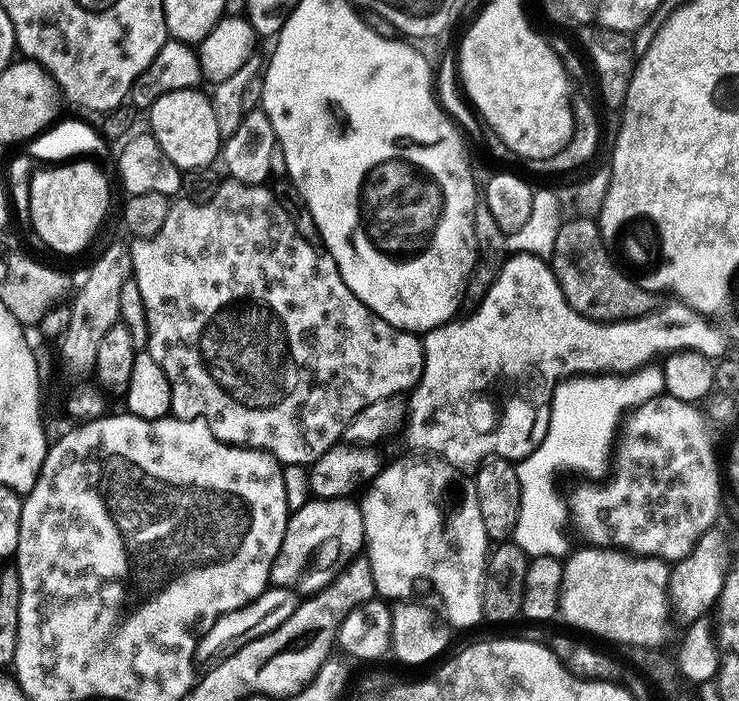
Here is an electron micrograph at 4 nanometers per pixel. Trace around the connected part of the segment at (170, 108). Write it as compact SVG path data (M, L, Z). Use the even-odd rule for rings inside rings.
M200 88L174 90L170 94L162 94L146 109L147 127L152 137L162 146L166 158L174 162L181 170L206 168L213 163L212 159L222 152L222 137L218 130L218 118L214 118L212 97Z

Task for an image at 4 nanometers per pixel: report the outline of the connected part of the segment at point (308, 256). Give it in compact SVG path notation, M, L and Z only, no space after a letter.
M228 178L221 183L218 194L214 194L214 198L210 198L209 200L197 202L187 198L173 199L166 214L166 222L163 224L162 230L158 230L158 234L152 236L150 240L133 239L130 244L130 251L132 253L132 276L138 282L138 290L142 290L142 302L146 306L146 322L148 323L148 347L146 350L152 355L154 362L158 362L158 366L162 366L162 370L170 382L170 390L172 391L171 415L177 420L204 420L206 426L210 426L212 433L222 442L238 444L246 448L256 448L260 452L267 452L269 456L273 456L273 458L279 460L281 465L284 466L289 464L311 466L315 460L322 458L322 454L326 454L326 450L330 450L341 443L343 436L340 435L343 432L345 435L349 431L352 419L362 410L366 410L366 406L370 406L382 398L390 398L391 396L400 396L407 393L409 390L415 388L416 383L420 380L420 375L424 369L423 339L417 333L404 332L400 328L390 326L390 322L378 318L378 314L374 314L365 306L352 293L350 286L346 286L346 282L342 282L342 274L338 270L334 258L317 247L313 241L302 238L302 234L298 234L298 230L294 226L290 214L286 214L286 210L278 202L278 198L274 198L271 187L264 184L243 184L237 180Z

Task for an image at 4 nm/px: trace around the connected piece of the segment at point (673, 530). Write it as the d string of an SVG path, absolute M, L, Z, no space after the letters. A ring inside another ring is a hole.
M655 396L650 398L650 402L646 402L642 406L633 408L630 415L623 421L622 431L618 436L618 443L614 448L614 459L610 464L610 475L607 477L608 484L590 482L586 484L586 488L580 488L573 494L572 500L570 496L570 514L577 524L588 535L587 543L592 546L611 546L621 550L627 550L638 556L657 556L658 559L665 562L675 562L681 560L683 556L688 556L690 550L696 544L700 535L707 528L713 527L717 523L716 520L720 516L720 484L722 488L722 464L716 461L716 448L712 445L712 436L708 433L709 421L706 419L703 411L699 412L696 404L687 404L678 398L669 396Z

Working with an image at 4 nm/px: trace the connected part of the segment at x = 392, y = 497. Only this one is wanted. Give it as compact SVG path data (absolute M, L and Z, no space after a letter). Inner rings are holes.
M416 458L413 464L392 464L381 467L380 472L367 485L363 493L364 500L359 501L362 522L364 523L364 539L366 555L374 570L374 582L377 593L381 597L408 596L415 586L416 580L429 575L433 563L429 551L439 532L444 526L445 513L440 512L440 503L444 500L444 491L454 477L453 465L439 458Z

